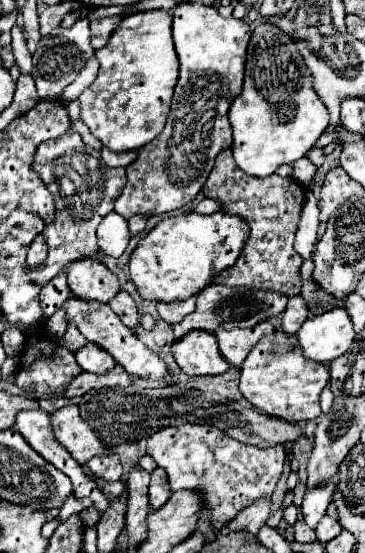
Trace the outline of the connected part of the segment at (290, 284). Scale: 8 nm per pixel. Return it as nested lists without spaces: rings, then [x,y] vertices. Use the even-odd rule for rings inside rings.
[[[231,149],[221,151],[215,167],[203,187],[207,197],[221,201],[225,213],[235,213],[249,223],[251,235],[237,263],[225,269],[215,283],[227,287],[253,287],[253,289],[275,289],[287,295],[301,293],[301,255],[293,249],[293,239],[297,223],[301,217],[301,207],[305,201],[305,191],[293,179],[283,179],[279,175],[251,177],[237,169]]]

